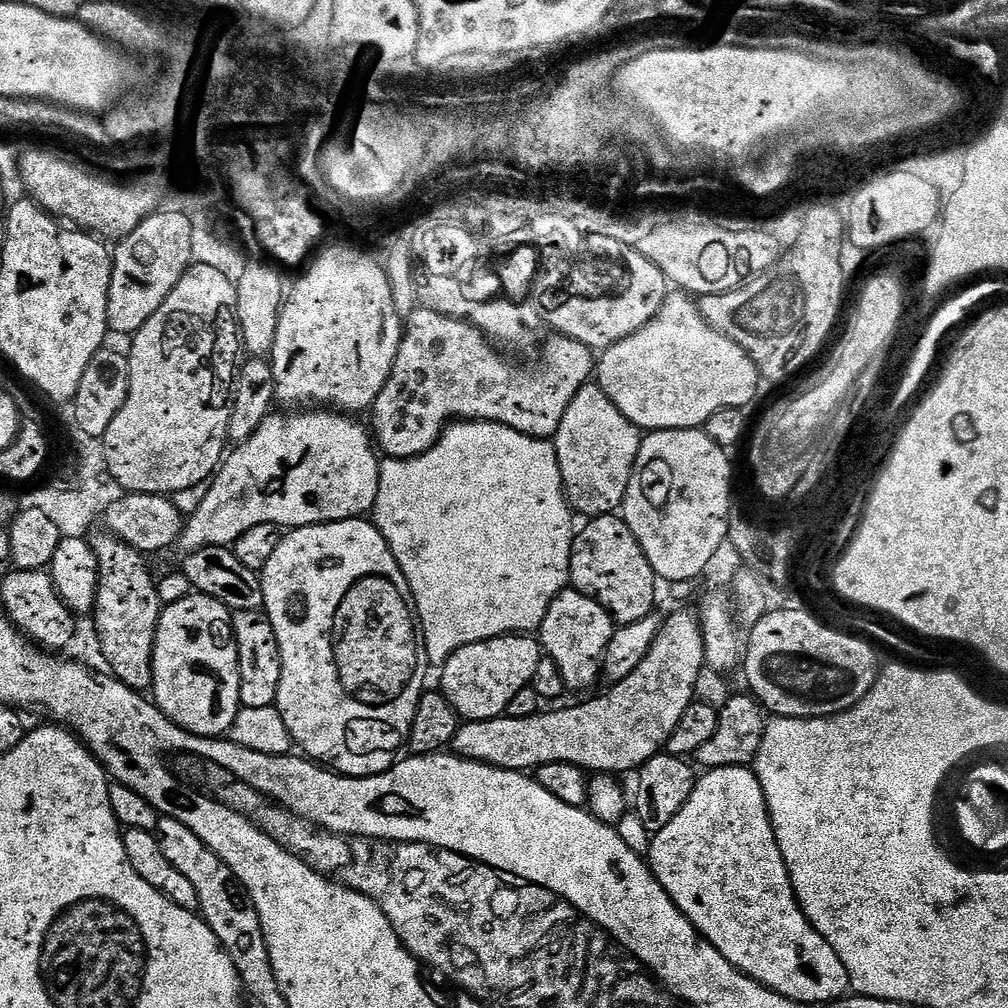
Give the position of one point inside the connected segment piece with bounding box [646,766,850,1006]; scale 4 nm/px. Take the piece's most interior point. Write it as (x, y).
(718, 858)

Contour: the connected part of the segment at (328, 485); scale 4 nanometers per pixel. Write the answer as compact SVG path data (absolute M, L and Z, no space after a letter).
M292 410L289 412L292 412L289 416L268 415L262 422L262 426L258 428L249 440L237 443L233 447L236 449L233 452L231 449L227 453L226 459L221 463L215 475L211 477L208 493L202 499L201 506L196 513L187 517L184 525L184 533L180 535L178 541L178 548L181 548L181 553L187 554L189 552L197 552L203 548L223 548L225 546L235 545L236 540L242 538L242 534L246 534L246 530L250 530L259 524L276 524L281 530L291 530L293 528L305 528L311 524L329 524L330 522L338 522L339 520L354 520L371 513L375 509L382 460L378 455L377 449L374 447L374 440L370 435L369 429L365 425L364 429L356 421L359 419L353 418L348 414L341 414L336 410Z

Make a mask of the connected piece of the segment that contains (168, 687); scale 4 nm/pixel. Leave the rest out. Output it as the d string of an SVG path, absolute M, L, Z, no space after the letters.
M193 591L192 595L181 598L179 602L163 605L152 655L152 683L154 693L156 692L156 707L161 708L180 728L193 732L195 736L213 738L220 738L228 733L242 707L240 663L232 629L232 612L218 598Z

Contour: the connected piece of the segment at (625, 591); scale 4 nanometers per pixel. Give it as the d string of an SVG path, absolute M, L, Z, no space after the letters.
M616 514L597 516L589 519L584 529L575 533L572 541L572 557L570 558L570 584L576 591L594 598L612 616L617 625L633 624L642 618L653 615L656 604L656 584L658 577L650 566L642 546L638 546L638 538L626 526L623 518Z

